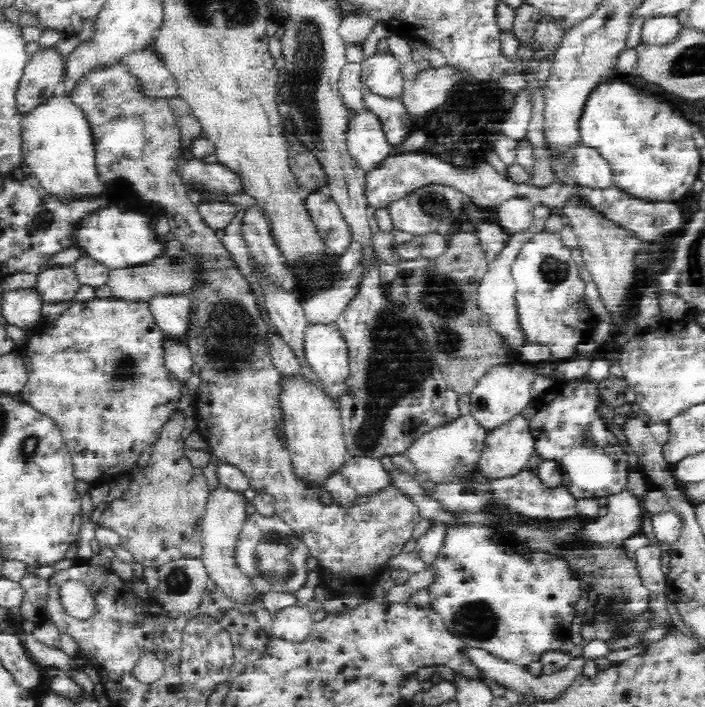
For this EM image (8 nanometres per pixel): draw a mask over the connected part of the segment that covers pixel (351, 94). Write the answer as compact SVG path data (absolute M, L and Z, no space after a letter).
M348 62L342 66L338 84L339 91L344 95L346 109L352 108L360 112L365 107L363 102L363 92L365 87L362 84L361 77L361 62Z

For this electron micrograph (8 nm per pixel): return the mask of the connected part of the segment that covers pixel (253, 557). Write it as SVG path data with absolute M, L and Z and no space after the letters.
M276 513L251 514L237 536L234 552L238 570L249 579L250 588L260 597L270 592L295 595L306 586L311 548Z

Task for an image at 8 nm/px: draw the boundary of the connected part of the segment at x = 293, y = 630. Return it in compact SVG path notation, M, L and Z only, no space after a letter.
M295 604L284 608L273 617L271 632L275 637L300 644L310 636L316 623L310 616L308 607L302 608Z

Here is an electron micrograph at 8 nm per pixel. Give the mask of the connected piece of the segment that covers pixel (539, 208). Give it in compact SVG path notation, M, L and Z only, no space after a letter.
M535 205L535 208L533 209L534 223L532 224L532 228L530 228L530 232L516 234L509 237L505 242L505 245L488 263L487 272L484 275L484 282L480 284L480 307L486 313L491 315L493 328L498 330L504 336L505 342L510 346L510 348L514 348L514 350L520 348L520 346L524 346L526 341L520 337L518 328L516 328L516 285L512 284L512 264L516 262L520 249L523 247L525 241L528 240L528 236L530 236L534 231L544 230L544 222L548 219L550 214L550 209L546 205Z

